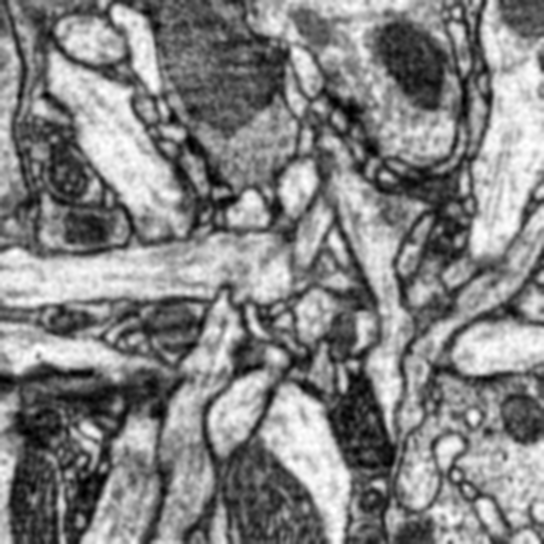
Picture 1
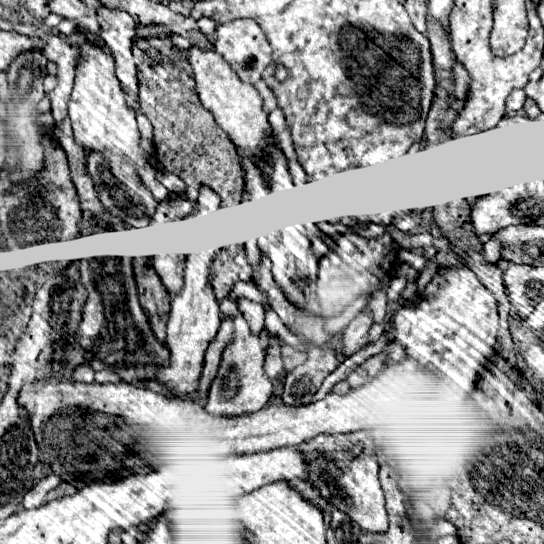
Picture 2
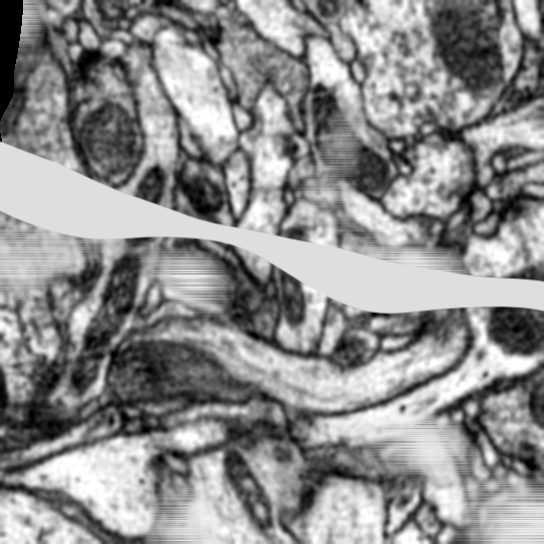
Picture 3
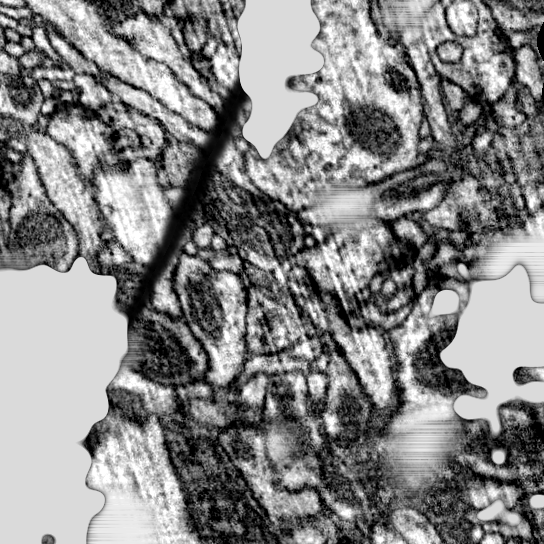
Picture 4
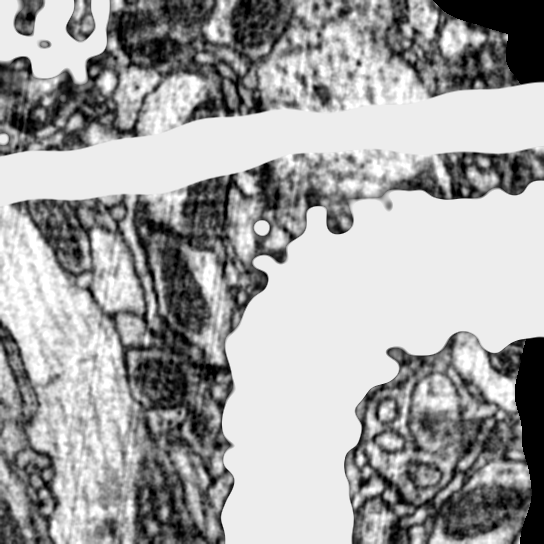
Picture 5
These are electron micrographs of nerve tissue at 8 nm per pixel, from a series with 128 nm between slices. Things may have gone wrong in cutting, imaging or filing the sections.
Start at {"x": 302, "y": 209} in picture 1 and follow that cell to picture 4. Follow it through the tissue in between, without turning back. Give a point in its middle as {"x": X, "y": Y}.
{"x": 366, "y": 353}

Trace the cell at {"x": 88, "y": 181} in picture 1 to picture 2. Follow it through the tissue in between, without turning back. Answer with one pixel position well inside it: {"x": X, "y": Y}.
{"x": 26, "y": 74}

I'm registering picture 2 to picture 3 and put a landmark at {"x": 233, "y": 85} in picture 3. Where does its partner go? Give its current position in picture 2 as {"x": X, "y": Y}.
{"x": 154, "y": 138}

